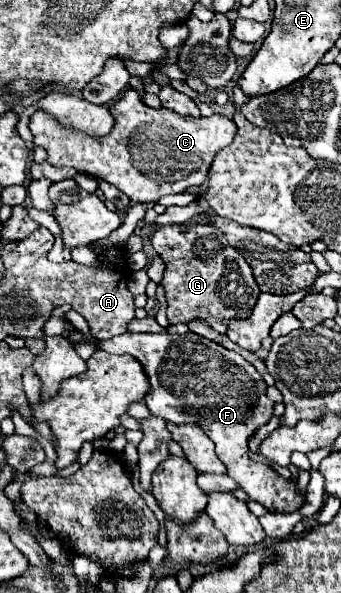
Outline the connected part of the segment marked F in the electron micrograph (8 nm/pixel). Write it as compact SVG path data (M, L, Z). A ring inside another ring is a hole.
M67 330L63 336L71 342L91 342L109 354L131 354L147 370L151 390L145 398L153 416L173 424L197 424L213 440L219 460L227 466L227 474L239 484L247 496L263 504L273 514L291 514L305 504L305 496L297 486L297 478L283 478L267 464L249 458L249 438L267 424L273 416L275 402L267 398L263 376L241 354L219 346L213 340L187 334L131 334L109 340L85 338L77 330Z

